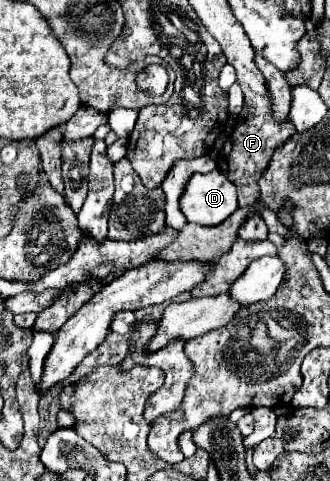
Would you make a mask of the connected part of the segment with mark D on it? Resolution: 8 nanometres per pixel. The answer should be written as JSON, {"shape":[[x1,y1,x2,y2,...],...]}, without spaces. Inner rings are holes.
{"shape":[[221,169,207,175,195,173,183,189,179,207,189,223,213,227,237,209,237,191]]}

